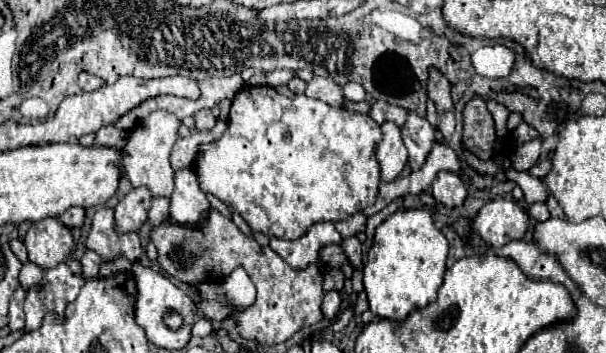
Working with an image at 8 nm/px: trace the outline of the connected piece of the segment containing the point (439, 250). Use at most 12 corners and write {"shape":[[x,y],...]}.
{"shape":[[426,210],[372,240],[372,314],[404,322],[436,300],[448,242]]}

